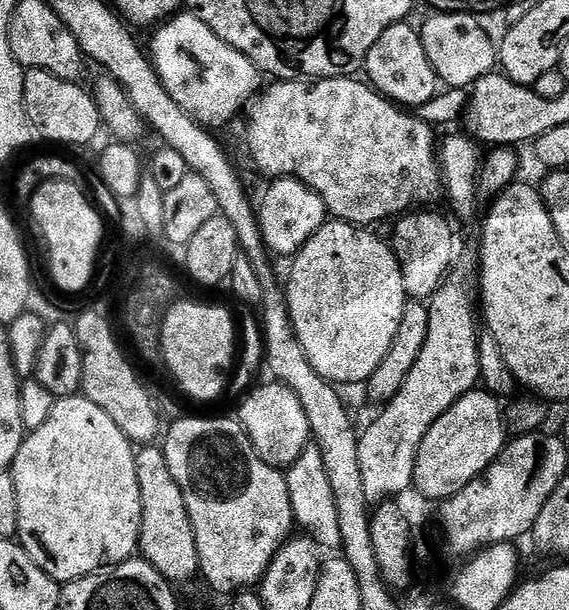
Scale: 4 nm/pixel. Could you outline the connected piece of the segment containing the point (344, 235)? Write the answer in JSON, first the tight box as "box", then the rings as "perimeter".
{"box":[284,219,408,386],"perimeter":[[[331,219],[293,257],[290,281],[284,284],[300,346],[304,346],[316,374],[335,386],[369,381],[400,330],[400,314],[404,314],[408,299],[393,247],[370,232],[357,224]]]}

